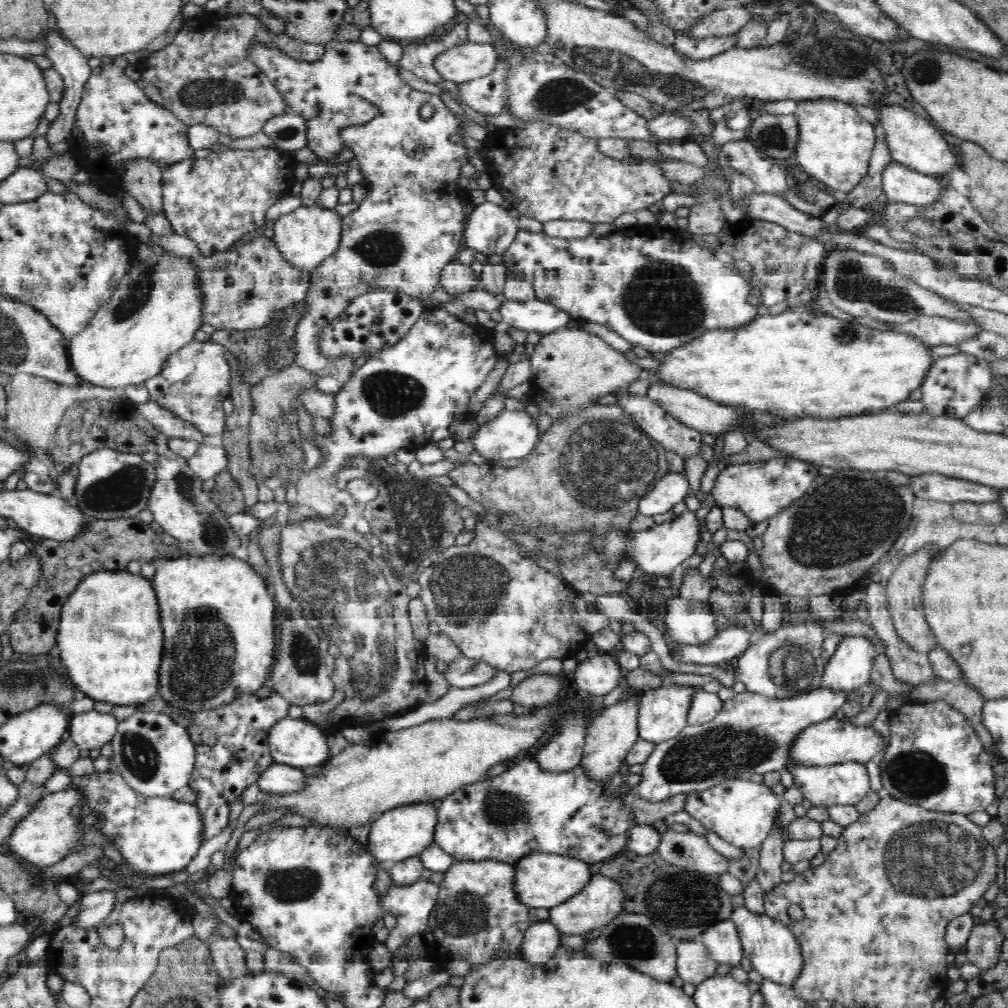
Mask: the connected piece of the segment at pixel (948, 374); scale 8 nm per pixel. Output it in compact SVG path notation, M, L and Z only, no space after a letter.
M961 353L944 356L938 358L936 364L926 374L924 383L920 386L921 401L924 403L925 410L932 416L962 419L974 409L980 408L978 403L986 399L994 380L988 361Z

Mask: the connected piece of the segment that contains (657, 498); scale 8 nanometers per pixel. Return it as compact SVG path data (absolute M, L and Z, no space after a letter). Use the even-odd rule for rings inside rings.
M671 471L657 483L651 492L639 500L638 510L644 516L664 514L690 496L691 489L684 472Z

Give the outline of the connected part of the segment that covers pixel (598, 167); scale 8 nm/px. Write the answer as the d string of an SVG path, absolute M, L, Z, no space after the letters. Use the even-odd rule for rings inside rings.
M538 120L538 122L528 122L528 124L516 124L514 128L502 130L502 144L500 142L496 142L492 146L488 144L488 148L490 148L490 166L488 168L490 168L490 172L494 172L493 184L496 184L496 189L500 190L504 200L512 206L512 209L518 210L520 215L536 219L543 224L554 220L585 221L596 225L613 223L622 214L636 213L637 210L648 209L658 200L662 200L670 192L670 184L672 183L663 175L662 169L656 162L637 157L618 160L617 158L606 156L604 152L600 151L597 137L586 137L575 130L562 130L541 120Z

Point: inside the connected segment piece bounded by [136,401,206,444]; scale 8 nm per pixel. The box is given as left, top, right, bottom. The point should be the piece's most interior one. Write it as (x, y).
(173, 427)

